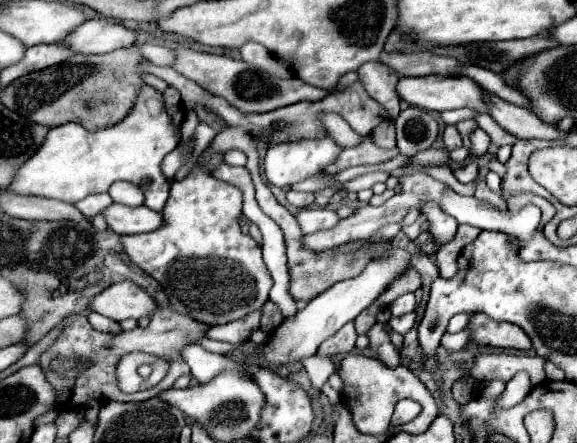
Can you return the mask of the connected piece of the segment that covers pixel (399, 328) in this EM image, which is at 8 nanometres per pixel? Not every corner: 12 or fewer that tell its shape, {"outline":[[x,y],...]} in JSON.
{"outline":[[414,314],[390,318],[396,332],[406,334],[414,324]]}

